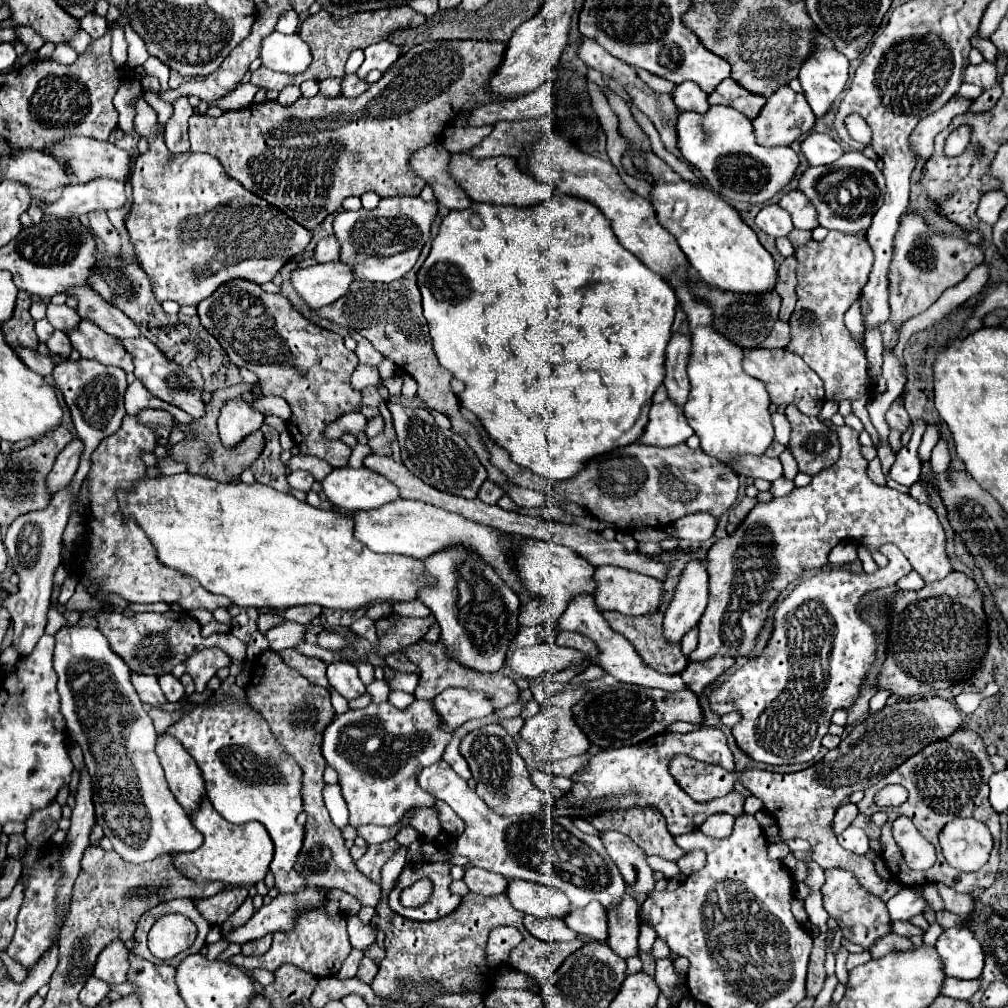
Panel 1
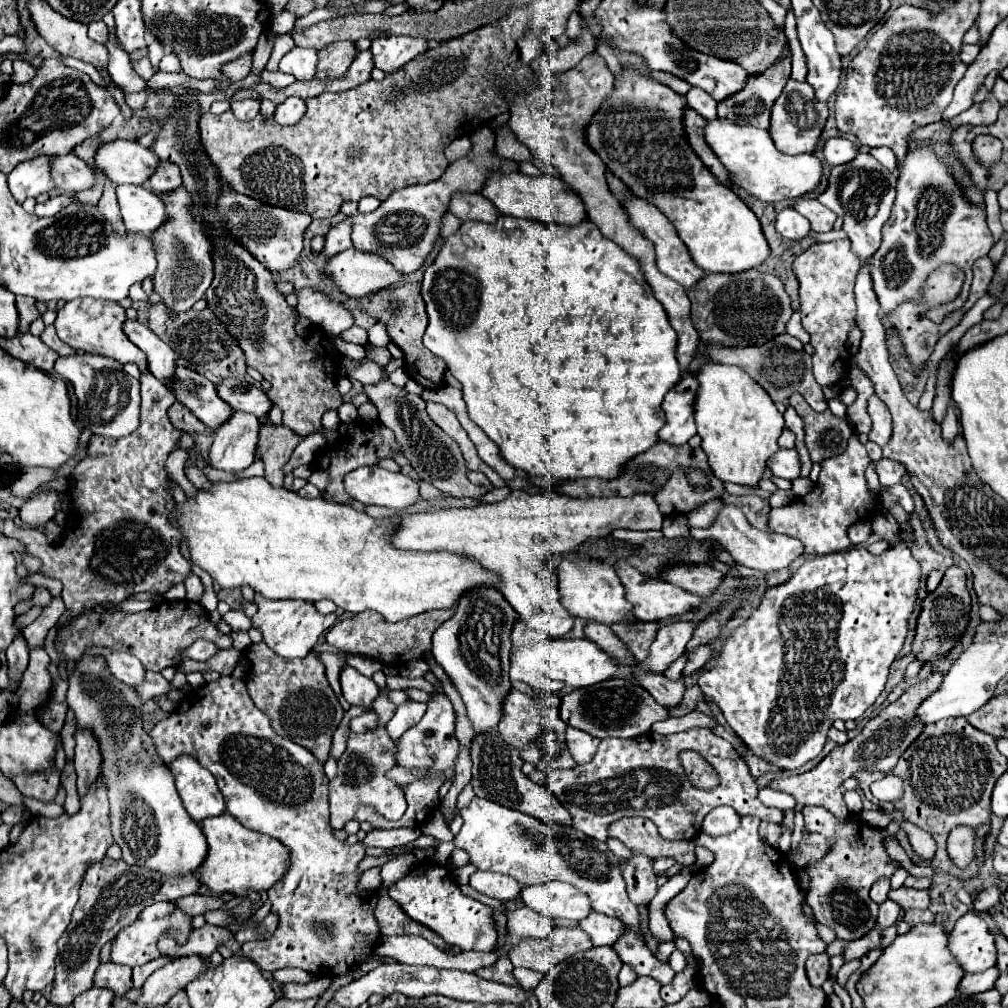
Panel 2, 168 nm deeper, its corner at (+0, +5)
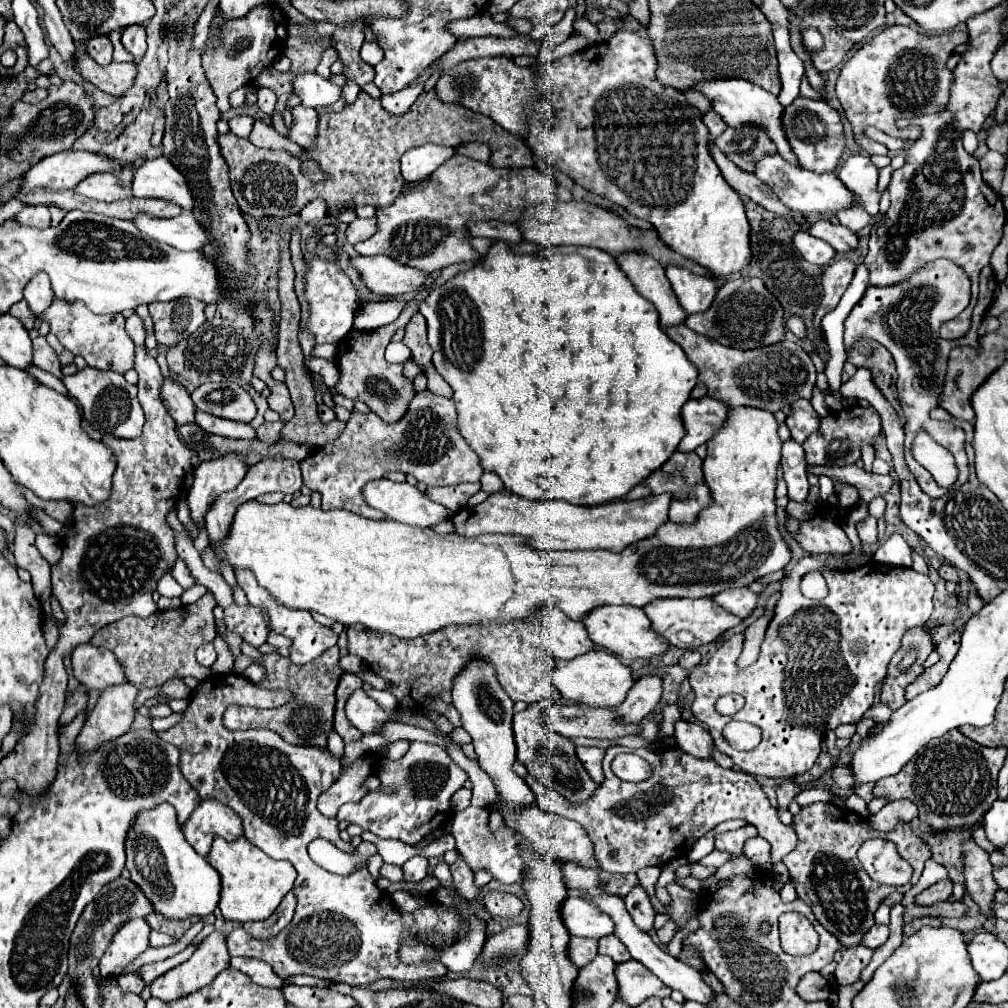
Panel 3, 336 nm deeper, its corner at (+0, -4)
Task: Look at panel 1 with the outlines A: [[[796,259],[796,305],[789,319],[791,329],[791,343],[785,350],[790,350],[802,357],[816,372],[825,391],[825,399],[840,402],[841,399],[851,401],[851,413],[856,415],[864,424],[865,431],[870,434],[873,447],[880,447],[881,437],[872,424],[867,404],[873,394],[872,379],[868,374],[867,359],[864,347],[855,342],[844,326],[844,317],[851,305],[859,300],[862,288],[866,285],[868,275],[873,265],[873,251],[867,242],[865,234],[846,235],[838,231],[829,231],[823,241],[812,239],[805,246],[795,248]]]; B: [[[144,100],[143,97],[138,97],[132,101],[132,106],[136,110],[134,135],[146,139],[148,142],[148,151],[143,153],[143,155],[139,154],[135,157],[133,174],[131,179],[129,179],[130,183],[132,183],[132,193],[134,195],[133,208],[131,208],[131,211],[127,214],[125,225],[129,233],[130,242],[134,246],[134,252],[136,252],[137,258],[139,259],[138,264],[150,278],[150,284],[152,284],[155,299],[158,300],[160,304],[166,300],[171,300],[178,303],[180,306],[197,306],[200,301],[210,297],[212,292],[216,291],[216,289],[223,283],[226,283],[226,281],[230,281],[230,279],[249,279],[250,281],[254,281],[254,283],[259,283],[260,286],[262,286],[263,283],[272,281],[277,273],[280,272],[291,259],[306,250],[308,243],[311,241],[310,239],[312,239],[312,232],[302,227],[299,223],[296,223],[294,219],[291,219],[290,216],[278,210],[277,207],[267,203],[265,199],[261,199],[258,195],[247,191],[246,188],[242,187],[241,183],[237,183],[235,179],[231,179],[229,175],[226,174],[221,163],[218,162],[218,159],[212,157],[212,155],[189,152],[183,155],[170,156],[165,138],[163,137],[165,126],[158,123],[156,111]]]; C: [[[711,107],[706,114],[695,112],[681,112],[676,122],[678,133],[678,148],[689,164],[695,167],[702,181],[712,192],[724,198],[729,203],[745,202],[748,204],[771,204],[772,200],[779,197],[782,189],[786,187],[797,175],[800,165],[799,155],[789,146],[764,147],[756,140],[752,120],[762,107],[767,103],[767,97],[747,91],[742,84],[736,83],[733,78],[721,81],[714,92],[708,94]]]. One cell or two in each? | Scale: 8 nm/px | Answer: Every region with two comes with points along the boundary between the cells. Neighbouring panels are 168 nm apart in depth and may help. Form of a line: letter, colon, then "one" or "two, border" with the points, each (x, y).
A: one
B: one
C: two, border (711, 106), (730, 106), (741, 112), (750, 121)

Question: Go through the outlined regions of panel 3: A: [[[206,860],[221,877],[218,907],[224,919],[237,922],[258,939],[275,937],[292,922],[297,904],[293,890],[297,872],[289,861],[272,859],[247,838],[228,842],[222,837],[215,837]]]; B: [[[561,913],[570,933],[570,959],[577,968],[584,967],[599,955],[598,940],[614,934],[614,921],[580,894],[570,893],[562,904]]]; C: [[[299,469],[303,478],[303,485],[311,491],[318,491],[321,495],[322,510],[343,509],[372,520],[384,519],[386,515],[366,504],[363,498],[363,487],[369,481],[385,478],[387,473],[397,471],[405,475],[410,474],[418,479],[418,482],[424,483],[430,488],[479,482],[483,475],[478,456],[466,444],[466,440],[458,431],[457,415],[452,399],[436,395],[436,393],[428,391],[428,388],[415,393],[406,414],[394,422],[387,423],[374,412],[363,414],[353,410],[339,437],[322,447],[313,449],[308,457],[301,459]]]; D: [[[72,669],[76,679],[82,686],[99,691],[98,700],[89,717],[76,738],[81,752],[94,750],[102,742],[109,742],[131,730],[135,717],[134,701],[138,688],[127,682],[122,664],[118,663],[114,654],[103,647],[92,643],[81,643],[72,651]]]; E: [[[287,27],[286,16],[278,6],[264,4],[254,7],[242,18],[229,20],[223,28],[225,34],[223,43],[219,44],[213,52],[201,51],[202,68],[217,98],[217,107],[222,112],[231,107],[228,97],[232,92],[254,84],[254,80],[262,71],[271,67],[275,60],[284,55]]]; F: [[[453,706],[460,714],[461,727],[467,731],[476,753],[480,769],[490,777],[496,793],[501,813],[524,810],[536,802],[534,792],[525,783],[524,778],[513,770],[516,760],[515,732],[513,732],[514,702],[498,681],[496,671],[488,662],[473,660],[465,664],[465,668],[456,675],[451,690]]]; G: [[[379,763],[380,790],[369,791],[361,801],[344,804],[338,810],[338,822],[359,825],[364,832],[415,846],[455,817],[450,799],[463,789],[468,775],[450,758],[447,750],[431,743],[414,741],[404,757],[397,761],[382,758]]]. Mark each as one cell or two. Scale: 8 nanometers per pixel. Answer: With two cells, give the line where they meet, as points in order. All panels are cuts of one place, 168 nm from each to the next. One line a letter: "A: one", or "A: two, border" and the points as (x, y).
A: two, border (292, 890), (281, 899), (266, 918), (247, 921), (241, 924)
B: two, border (570, 936), (590, 937), (597, 940)
C: one
D: two, border (127, 682), (108, 686), (99, 692)
E: one
F: one
G: one

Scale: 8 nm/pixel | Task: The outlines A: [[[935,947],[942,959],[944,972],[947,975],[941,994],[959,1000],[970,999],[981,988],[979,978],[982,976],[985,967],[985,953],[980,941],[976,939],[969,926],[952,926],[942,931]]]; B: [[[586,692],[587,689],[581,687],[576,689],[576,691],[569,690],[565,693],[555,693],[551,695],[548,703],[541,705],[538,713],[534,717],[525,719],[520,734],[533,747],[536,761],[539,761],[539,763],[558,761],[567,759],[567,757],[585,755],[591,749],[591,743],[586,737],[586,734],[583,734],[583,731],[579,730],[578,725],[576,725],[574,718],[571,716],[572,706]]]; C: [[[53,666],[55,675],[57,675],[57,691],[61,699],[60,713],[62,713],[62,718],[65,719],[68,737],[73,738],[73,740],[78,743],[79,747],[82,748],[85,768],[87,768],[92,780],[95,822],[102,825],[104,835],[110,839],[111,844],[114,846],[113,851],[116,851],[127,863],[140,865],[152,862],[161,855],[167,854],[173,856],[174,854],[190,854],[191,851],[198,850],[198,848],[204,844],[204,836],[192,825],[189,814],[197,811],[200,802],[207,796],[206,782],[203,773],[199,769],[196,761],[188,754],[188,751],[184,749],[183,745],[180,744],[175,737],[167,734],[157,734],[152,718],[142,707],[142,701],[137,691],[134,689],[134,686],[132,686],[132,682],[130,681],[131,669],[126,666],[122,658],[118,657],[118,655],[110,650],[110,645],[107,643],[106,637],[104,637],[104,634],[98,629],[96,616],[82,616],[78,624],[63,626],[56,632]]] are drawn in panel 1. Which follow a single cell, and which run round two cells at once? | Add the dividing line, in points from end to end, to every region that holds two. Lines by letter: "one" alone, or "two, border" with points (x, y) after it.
A: two, border (947, 977), (963, 979), (978, 979)
B: one
C: two, border (158, 735), (154, 749), (163, 769), (167, 786), (175, 800), (189, 813)

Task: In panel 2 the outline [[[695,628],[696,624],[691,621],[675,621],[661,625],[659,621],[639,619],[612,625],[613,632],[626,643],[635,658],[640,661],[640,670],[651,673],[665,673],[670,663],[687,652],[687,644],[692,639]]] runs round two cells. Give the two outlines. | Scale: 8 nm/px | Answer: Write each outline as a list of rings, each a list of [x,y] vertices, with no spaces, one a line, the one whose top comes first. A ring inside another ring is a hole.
[[[633,619],[631,622],[617,622],[612,630],[626,643],[632,654],[640,662],[650,655],[650,646],[661,624],[659,621]]]
[[[675,621],[659,626],[650,655],[640,662],[640,670],[651,673],[665,673],[676,658],[687,652],[688,641],[692,639],[696,624],[689,621]]]

